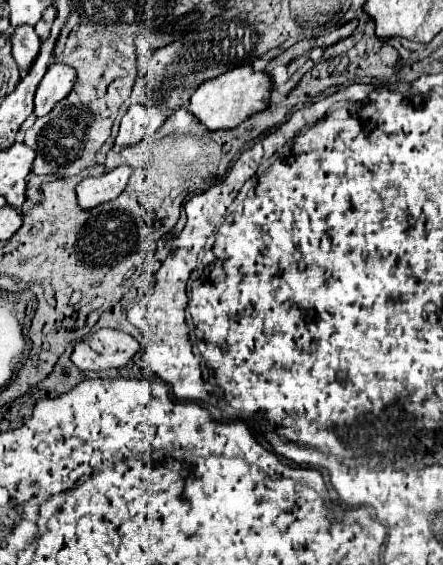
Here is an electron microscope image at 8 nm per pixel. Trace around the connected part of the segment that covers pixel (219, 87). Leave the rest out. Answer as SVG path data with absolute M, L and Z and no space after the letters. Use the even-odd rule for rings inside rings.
M240 66L232 68L230 72L224 72L222 76L216 76L214 80L206 80L206 84L200 84L192 94L186 110L192 112L194 118L208 130L234 128L248 116L268 106L270 90L270 78L266 72L254 72L252 66Z

